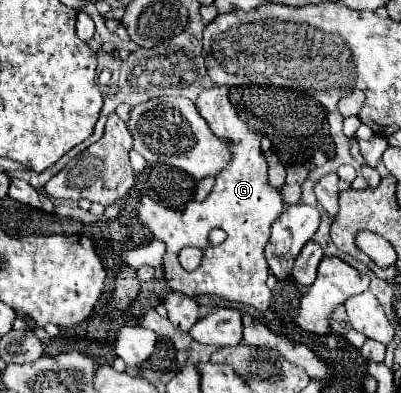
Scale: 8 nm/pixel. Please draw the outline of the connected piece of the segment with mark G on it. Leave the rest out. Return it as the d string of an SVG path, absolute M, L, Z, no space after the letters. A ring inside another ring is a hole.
M214 85L202 91L196 99L196 107L216 135L232 141L230 165L216 175L214 191L206 197L206 201L188 201L184 209L172 209L166 207L160 197L138 199L138 221L146 225L156 239L166 243L164 275L172 291L188 297L198 297L206 293L218 295L220 299L246 303L260 311L266 311L270 307L272 291L266 287L270 271L264 259L264 247L270 239L270 225L284 209L280 189L268 187L268 163L260 149L262 137L238 119L236 109L228 99L226 85ZM214 227L222 227L226 231L226 241L222 241L220 245L208 243L208 233ZM188 245L200 247L204 251L202 265L196 271L186 271L178 263L178 251Z

